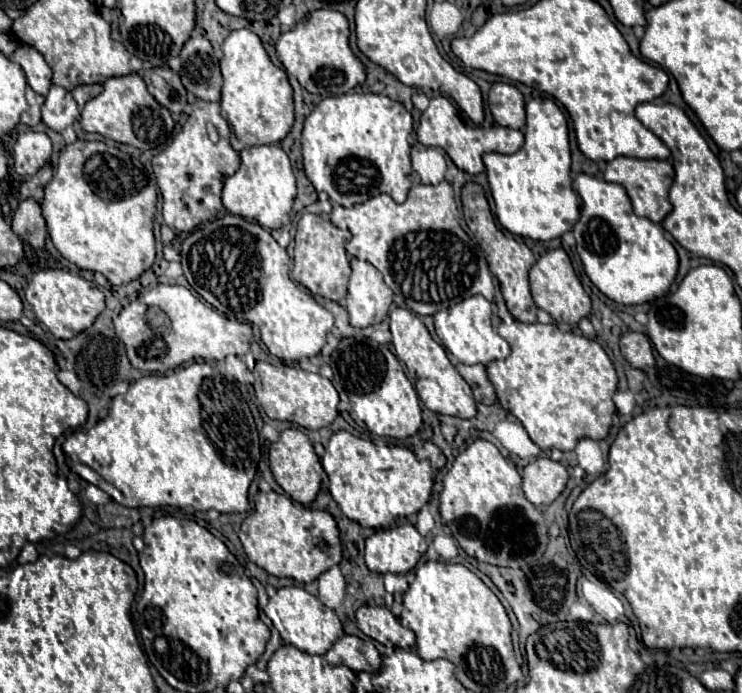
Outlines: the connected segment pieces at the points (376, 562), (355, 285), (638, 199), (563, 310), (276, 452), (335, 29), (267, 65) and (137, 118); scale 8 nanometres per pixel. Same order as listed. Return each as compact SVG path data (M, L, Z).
M409 523L373 533L365 541L365 563L377 573L407 573L427 551L427 539Z
M351 259L351 279L345 309L353 327L369 327L381 323L393 303L393 291L385 285L383 275L367 261Z
M615 157L613 161L607 163L605 167L605 181L609 183L619 183L625 187L631 203L633 203L633 211L639 217L647 217L653 223L661 223L663 217L671 211L671 203L667 199L669 187L673 183L673 165L669 161L661 161L661 159L635 159L635 157Z
M553 249L547 251L529 271L529 281L531 281L531 295L533 301L539 309L547 311L557 323L565 323L571 327L577 327L583 317L589 315L591 311L591 299L585 293L581 281L577 279L573 265L569 261L569 255L563 249Z
M295 427L281 431L279 441L271 443L269 447L269 463L271 463L271 471L275 481L283 487L283 491L297 503L301 505L309 505L311 501L315 501L321 483L323 483L323 467L321 461L317 457L317 453L313 451L311 441L307 439L307 435Z
M315 9L305 15L291 31L281 33L275 43L277 57L285 71L293 75L309 93L329 97L349 93L365 81L365 67L349 47L349 23L345 15L331 9Z
M249 29L231 31L223 43L221 57L223 89L221 89L221 115L231 125L231 147L241 151L253 145L279 143L293 125L293 89L287 73L275 67L261 43Z
M139 73L123 77L111 77L103 83L103 93L87 101L81 113L81 127L89 133L99 133L117 143L125 143L137 149L157 149L167 145L173 135L175 119L167 107L161 107L153 95L149 95L145 81Z

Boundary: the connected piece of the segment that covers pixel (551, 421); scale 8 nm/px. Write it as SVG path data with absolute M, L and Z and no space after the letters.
M501 323L497 331L509 343L511 355L505 361L489 363L487 375L495 387L501 407L523 423L533 443L537 443L543 451L573 451L577 441L583 437L591 437L597 441L607 437L613 415L617 413L613 403L613 395L617 393L617 373L599 343L583 335L575 335L573 331L561 331L557 325L541 323Z

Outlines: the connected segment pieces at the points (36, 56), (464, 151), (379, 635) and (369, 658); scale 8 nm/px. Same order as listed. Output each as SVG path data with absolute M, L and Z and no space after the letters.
M19 45L17 51L11 55L11 61L19 63L23 67L23 71L27 75L27 83L35 93L39 93L39 95L49 93L51 69L39 51L35 51L29 45Z
M435 97L431 99L429 107L423 111L421 119L419 119L419 129L417 129L417 137L421 145L429 145L429 147L441 147L445 149L445 153L451 157L451 161L465 173L469 175L477 175L481 173L483 167L483 153L495 151L495 153L515 153L521 149L523 145L523 133L517 129L505 129L499 125L493 125L489 129L483 127L467 127L459 115L457 109L451 105L451 101L447 97Z
M363 605L355 613L357 627L371 639L383 643L389 649L413 649L415 635L403 627L399 619L387 609L377 605Z
M343 635L327 653L325 659L331 665L345 665L351 671L375 673L381 667L381 655L371 641L363 641L355 635Z

